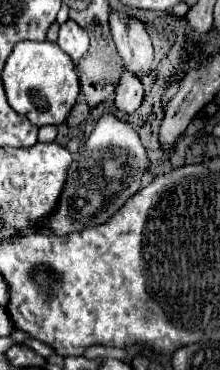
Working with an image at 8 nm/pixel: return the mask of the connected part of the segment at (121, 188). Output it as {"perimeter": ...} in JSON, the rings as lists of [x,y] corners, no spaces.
{"perimeter":[[[103,114],[91,138],[87,138],[85,150],[75,156],[59,206],[55,214],[43,222],[45,230],[65,236],[85,226],[99,226],[107,222],[139,190],[141,178],[147,174],[147,164],[149,158],[137,132],[117,116]]]}

